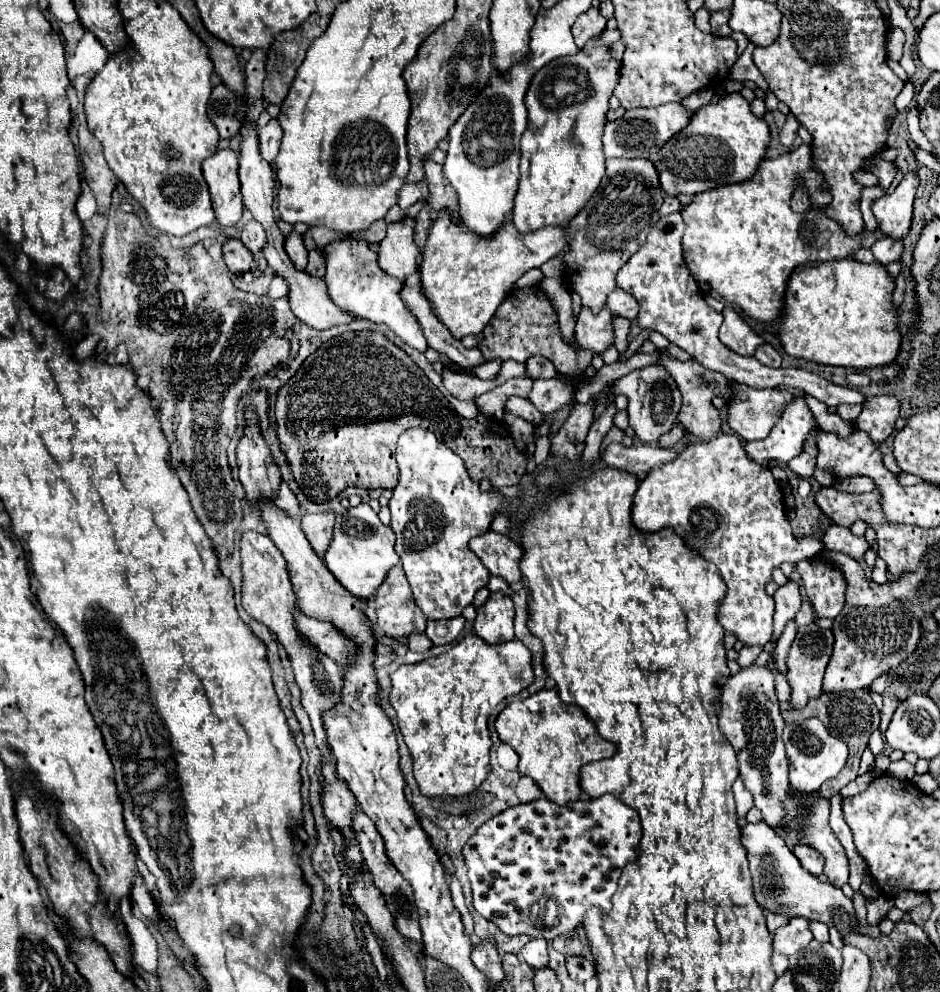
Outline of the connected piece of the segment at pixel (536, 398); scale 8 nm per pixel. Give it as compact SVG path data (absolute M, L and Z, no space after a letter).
M559 378L551 380L533 380L533 390L529 400L541 414L553 414L555 410L563 408L565 404L575 400L575 392L571 386L561 382Z

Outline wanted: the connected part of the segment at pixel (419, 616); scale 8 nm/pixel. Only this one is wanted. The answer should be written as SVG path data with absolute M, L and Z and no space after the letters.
M391 568L377 590L377 624L389 638L409 638L413 632L425 632L425 616L413 602L405 572Z

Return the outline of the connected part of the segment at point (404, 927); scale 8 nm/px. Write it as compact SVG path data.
M357 812L355 820L353 820L353 828L355 828L357 840L361 844L361 854L365 858L365 866L369 868L369 874L373 876L373 884L377 884L377 890L387 900L389 912L393 912L393 918L395 918L395 924L397 924L397 932L401 932L401 936L405 936L405 940L413 940L413 944L421 944L421 966L425 966L425 950L423 950L423 940L421 940L421 926L419 926L419 916L417 916L417 902L413 900L411 884L401 876L401 872L397 872L397 868L385 856L385 846L383 846L381 834L377 832L373 820L367 814Z

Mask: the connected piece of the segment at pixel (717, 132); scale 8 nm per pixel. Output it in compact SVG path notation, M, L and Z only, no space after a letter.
M739 92L727 94L693 112L693 120L659 150L655 168L661 188L671 196L693 196L723 184L741 182L755 174L759 162L765 158L767 144L769 126L765 120L753 116L749 102Z

